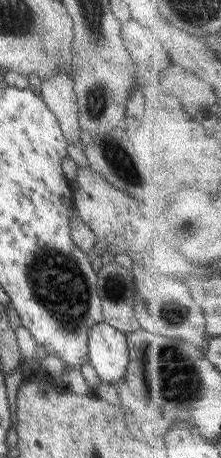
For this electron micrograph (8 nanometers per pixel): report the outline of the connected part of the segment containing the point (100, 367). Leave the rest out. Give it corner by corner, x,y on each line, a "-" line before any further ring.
104,321
89,332
88,361
103,383
115,384
125,378
129,366
126,334

